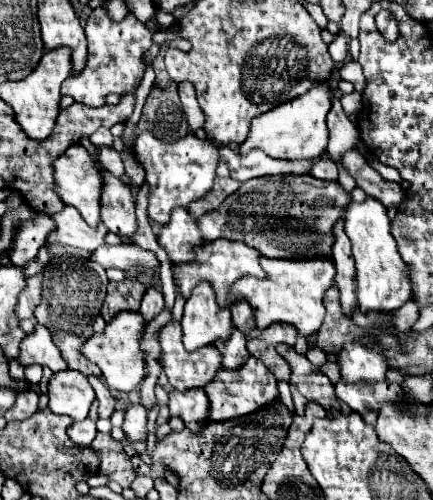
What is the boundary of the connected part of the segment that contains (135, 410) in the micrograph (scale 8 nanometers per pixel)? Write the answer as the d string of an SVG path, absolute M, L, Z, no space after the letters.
M130 405L126 409L126 419L122 429L130 441L146 441L146 409L138 405Z

